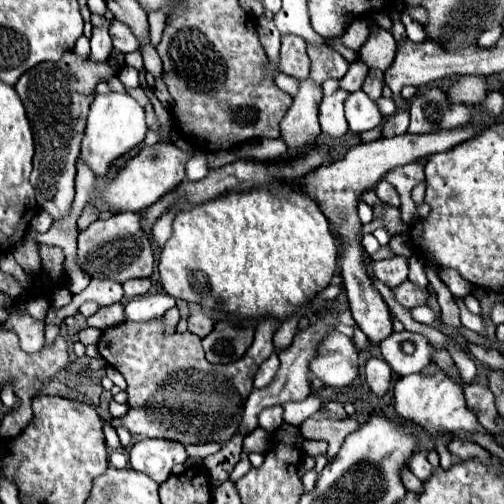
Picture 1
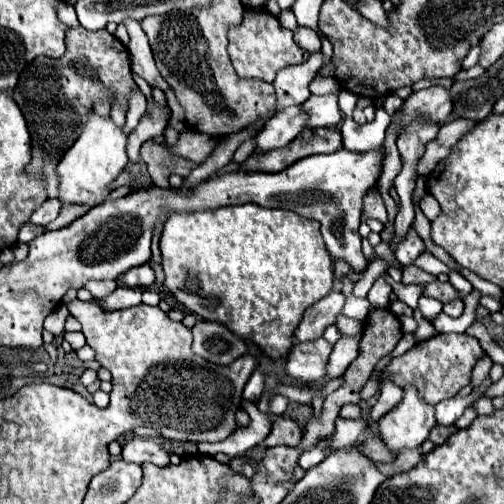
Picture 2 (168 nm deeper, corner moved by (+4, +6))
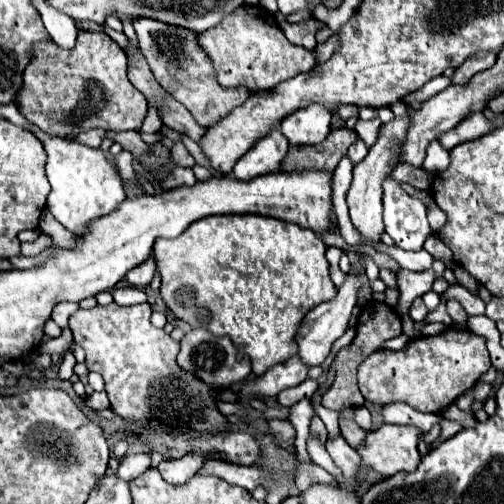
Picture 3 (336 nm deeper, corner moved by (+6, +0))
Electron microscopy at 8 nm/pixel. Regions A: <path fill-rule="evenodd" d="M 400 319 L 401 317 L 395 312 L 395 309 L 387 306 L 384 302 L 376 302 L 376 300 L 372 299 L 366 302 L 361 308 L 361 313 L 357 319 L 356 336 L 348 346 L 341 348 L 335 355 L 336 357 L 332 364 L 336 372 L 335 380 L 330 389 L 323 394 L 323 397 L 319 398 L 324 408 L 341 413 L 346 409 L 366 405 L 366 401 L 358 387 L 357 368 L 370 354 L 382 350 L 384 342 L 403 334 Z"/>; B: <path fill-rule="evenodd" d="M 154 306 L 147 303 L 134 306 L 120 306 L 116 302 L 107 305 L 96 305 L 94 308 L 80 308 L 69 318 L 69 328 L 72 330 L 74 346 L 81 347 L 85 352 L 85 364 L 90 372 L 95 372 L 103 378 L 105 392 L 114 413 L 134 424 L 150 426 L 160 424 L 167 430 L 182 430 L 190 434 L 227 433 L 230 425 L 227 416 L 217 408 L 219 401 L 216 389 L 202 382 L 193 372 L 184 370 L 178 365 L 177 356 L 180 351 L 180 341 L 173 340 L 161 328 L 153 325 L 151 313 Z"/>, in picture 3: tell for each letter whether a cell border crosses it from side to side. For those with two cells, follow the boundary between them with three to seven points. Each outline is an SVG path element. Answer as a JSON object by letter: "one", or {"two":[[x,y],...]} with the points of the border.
{"A":"one","B":"one"}

